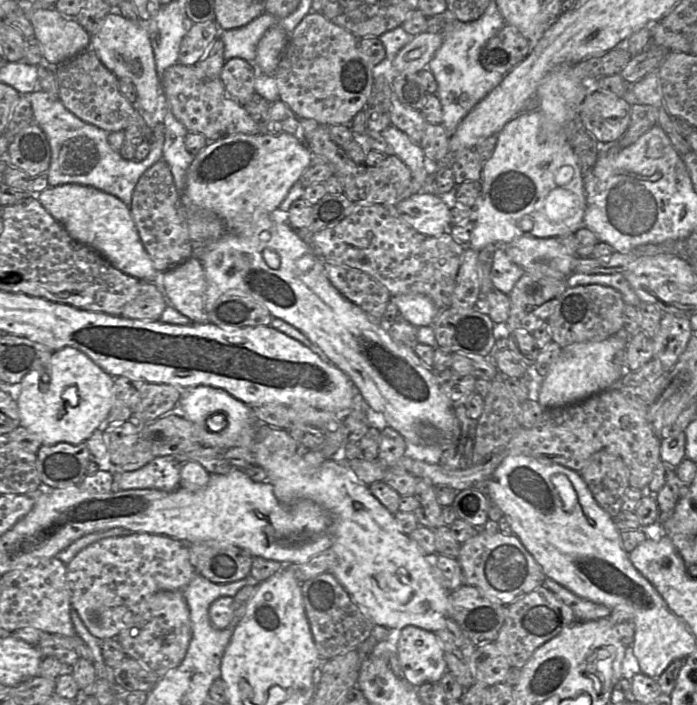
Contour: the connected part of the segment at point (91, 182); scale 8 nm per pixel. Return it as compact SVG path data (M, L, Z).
M160 82L160 94L159 94L158 99L157 99L156 113L155 114L148 114L146 112L140 111L141 116L146 121L147 125L152 129L150 152L149 152L148 156L142 161L135 161L135 160L128 161L128 160L123 159L121 157L121 155L119 154L119 152L114 150L111 147L111 145L109 144L108 132L106 132L106 131L104 131L104 130L102 130L102 129L100 129L100 128L98 128L92 124L89 124L89 123L86 123L86 122L80 120L74 114L72 114L69 110L67 110L59 99L55 100L55 99L50 98L50 96L46 92L44 92L42 90L35 90L34 92L32 92L28 95L28 100L30 101L31 108L33 111L34 123L36 123L42 129L42 131L45 133L47 140L49 142L49 145L51 147L50 165L49 165L48 171L46 173L47 178L48 178L48 185L50 187L55 187L55 186L59 186L59 185L63 185L63 184L80 184L83 186L93 187L93 188L98 189L102 192L105 192L107 194L110 194L110 195L117 197L119 200L121 200L125 205L127 205L129 207L131 204L131 199L132 199L134 188L135 188L138 180L142 176L142 174L144 174L144 172L147 169L149 169L152 165L157 163L163 157L163 145L164 145L164 141L165 141L165 128L164 128L163 120L164 120L164 116L167 112L167 109L169 109L169 106L168 106L168 101L166 99L166 96L163 92L163 89L161 88L161 82Z

